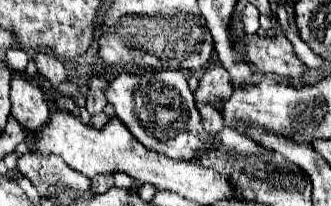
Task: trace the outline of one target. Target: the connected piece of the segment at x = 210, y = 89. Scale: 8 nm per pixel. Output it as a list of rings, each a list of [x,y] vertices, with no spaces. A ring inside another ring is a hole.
[[[213,62],[199,80],[199,88],[195,90],[195,100],[209,102],[215,108],[219,108],[221,100],[227,100],[231,92],[233,92],[233,84],[227,70],[219,62]]]

